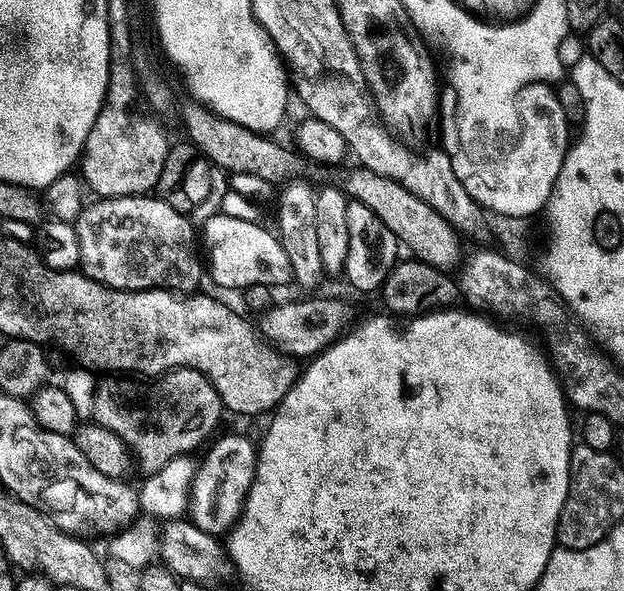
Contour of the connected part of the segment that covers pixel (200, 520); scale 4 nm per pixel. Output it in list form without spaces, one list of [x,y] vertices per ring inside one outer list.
[[[221,435],[206,448],[208,451],[203,463],[201,459],[196,466],[195,479],[191,482],[191,502],[189,504],[190,522],[216,537],[230,532],[231,528],[235,526],[235,520],[243,512],[243,500],[246,499],[251,482],[255,479],[257,458],[256,444],[254,442],[251,444],[245,436]]]

